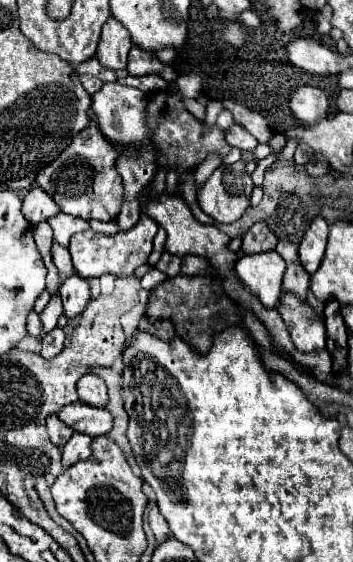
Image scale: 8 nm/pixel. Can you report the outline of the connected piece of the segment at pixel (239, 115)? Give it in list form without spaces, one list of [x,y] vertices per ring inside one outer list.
[[[224,100],[222,106],[224,106],[228,112],[232,112],[234,122],[240,124],[240,126],[244,126],[244,128],[248,128],[248,130],[260,140],[260,144],[268,144],[272,132],[270,132],[268,122],[266,122],[266,118],[264,118],[262,114],[258,114],[258,112],[246,108],[244,104],[234,102],[234,100]]]

